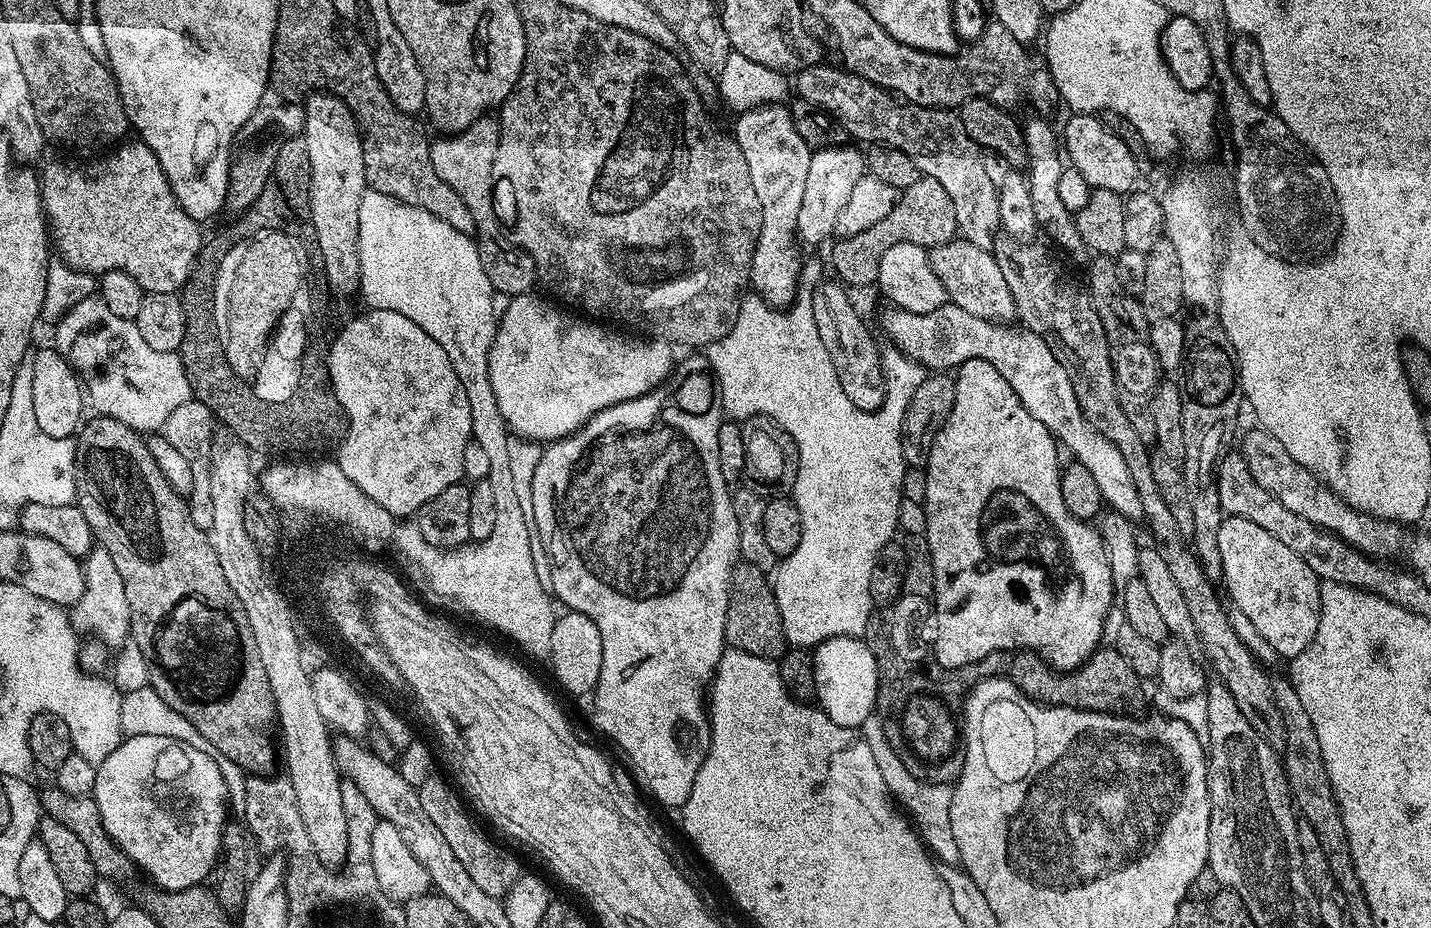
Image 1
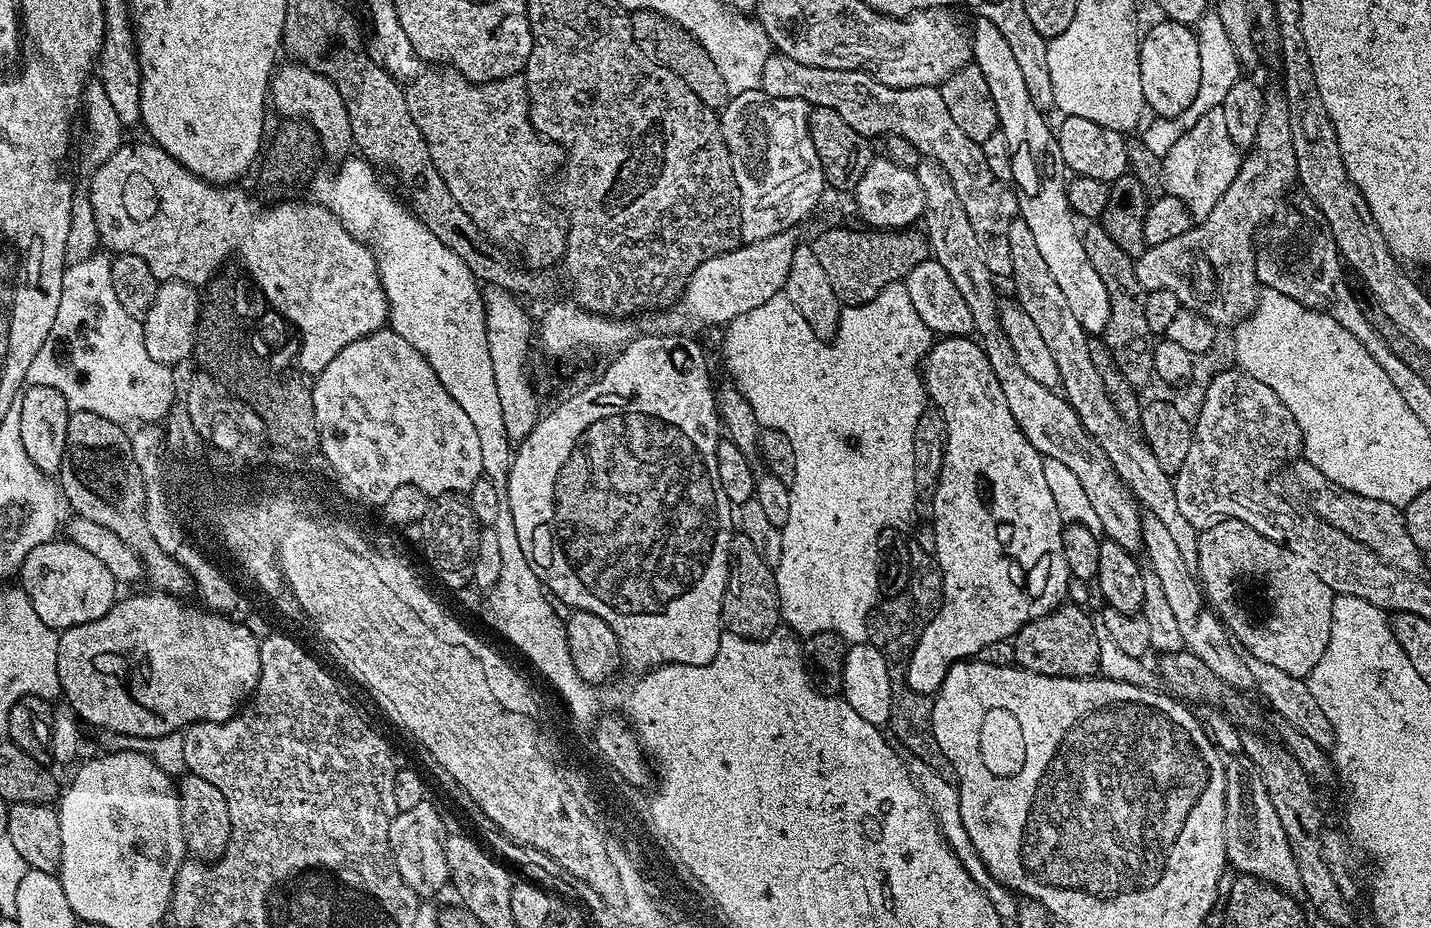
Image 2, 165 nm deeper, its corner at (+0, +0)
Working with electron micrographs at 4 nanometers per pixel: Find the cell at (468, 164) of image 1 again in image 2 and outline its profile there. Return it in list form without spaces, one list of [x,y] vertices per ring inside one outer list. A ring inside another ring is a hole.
[[[428,66],[407,81],[404,97],[406,110],[410,110],[410,118],[414,118],[414,126],[422,130],[434,170],[442,174],[442,182],[446,182],[450,194],[454,194],[459,204],[476,204],[476,200],[484,200],[484,196],[472,196],[472,192],[476,192],[476,184],[528,184],[528,176],[547,181],[552,164],[559,165],[565,159],[559,144],[545,140],[534,130],[528,109],[528,87],[523,75],[475,84],[447,67]]]

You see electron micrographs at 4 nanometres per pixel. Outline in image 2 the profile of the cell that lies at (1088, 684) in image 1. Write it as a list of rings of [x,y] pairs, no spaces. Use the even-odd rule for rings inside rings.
[[[1065,602],[1037,620],[1031,620],[1012,637],[1015,667],[1024,668],[1034,674],[1065,676],[1075,680],[1087,680],[1100,671],[1100,647],[1098,646],[1098,624],[1076,604]]]

